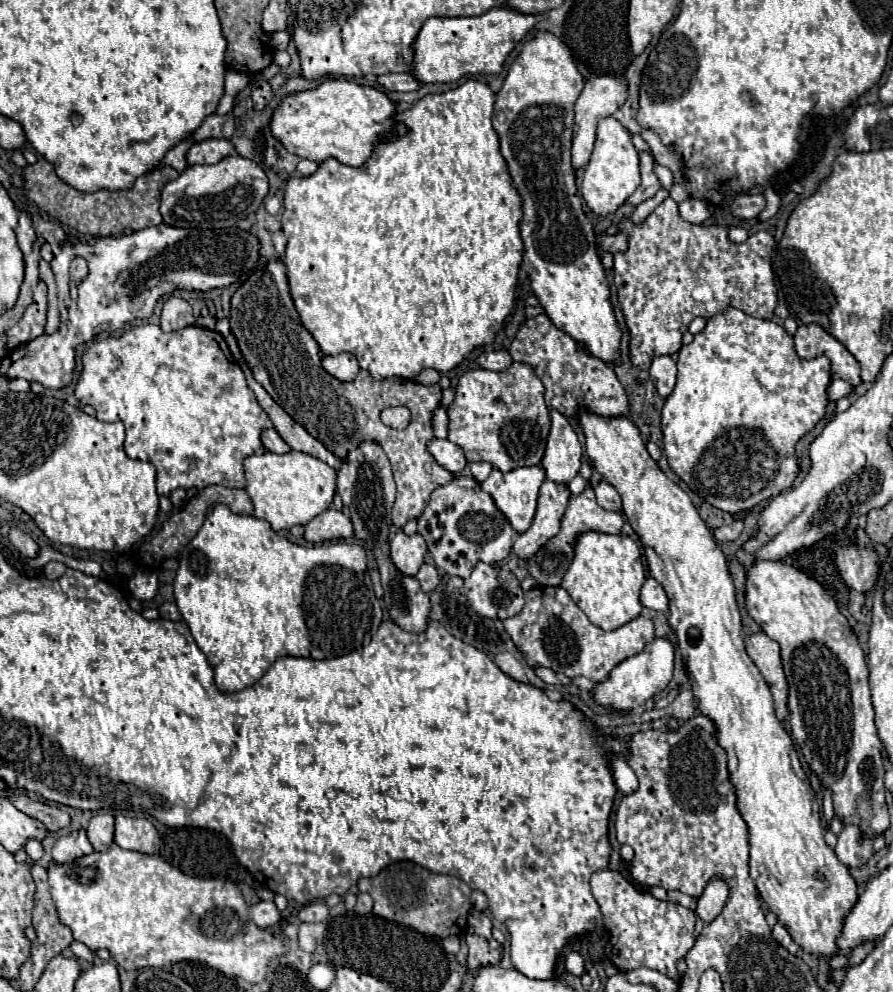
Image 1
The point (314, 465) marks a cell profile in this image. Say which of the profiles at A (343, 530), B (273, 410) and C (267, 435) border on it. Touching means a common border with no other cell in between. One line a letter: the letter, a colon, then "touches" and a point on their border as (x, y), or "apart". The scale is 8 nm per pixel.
A: touches (316, 516)
B: touches (315, 456)
C: touches (277, 452)

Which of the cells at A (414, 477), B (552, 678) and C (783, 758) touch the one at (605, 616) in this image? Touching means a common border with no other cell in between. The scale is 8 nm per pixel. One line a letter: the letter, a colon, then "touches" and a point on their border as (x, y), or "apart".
A: apart
B: apart
C: touches (644, 564)

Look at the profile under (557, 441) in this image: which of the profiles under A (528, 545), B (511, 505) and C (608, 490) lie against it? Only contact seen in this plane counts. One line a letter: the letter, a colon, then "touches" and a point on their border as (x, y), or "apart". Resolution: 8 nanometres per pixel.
A: touches (556, 482)
B: touches (544, 470)
C: apart

